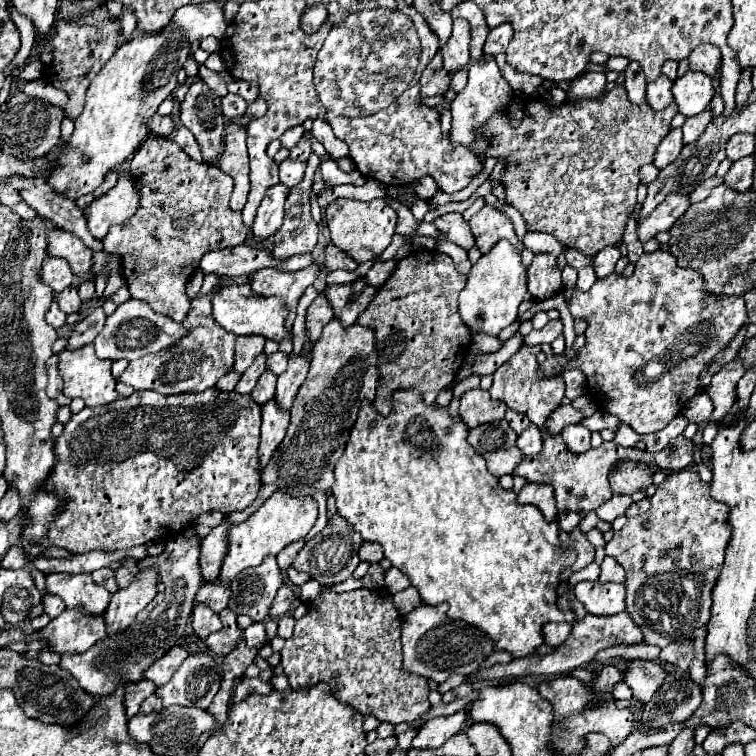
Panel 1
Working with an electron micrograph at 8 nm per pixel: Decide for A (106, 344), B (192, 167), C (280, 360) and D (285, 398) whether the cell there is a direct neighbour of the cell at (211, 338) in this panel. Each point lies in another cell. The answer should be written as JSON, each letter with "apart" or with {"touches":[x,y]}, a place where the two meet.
{"A":{"touches":[165,347]},"B":{"touches":[187,311]},"C":"apart","D":"apart"}

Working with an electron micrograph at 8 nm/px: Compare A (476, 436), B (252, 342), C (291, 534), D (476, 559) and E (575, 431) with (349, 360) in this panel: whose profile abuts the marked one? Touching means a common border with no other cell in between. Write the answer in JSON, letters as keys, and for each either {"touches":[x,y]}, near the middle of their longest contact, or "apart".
{"A":"apart","B":"apart","C":{"touches":[295,495]},"D":{"touches":[346,442]},"E":"apart"}

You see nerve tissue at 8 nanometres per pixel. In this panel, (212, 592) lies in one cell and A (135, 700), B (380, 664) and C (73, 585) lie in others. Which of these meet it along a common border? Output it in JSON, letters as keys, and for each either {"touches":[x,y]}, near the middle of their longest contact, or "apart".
{"A":"apart","B":"apart","C":"apart"}

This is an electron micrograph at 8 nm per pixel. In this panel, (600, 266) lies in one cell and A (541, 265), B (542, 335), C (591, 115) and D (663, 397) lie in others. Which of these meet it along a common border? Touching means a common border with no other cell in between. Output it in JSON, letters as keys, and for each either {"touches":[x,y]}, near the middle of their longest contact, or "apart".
{"A":"apart","B":"apart","C":{"touches":[605,247]},"D":{"touches":[606,277]}}

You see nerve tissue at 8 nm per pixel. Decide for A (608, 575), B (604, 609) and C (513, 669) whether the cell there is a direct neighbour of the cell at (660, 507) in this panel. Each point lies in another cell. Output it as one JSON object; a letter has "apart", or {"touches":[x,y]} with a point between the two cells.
{"A":{"touches":[618,563]},"B":{"touches":[624,596]},"C":{"touches":[635,624]}}

